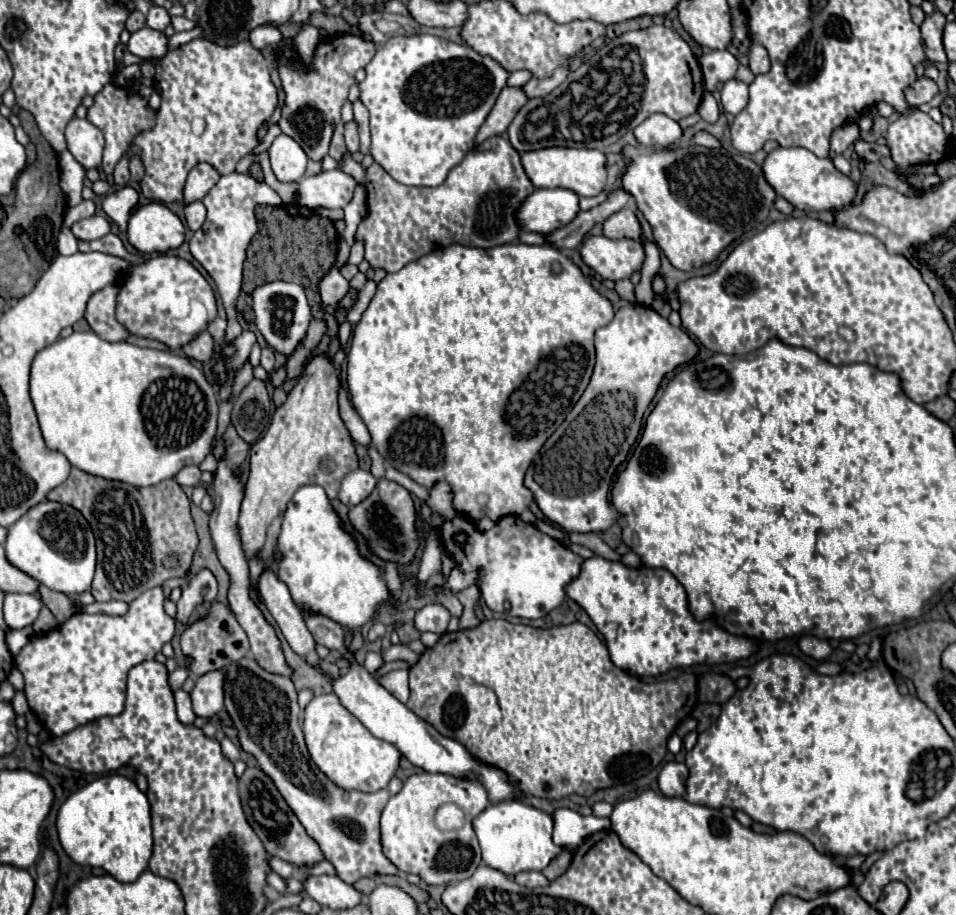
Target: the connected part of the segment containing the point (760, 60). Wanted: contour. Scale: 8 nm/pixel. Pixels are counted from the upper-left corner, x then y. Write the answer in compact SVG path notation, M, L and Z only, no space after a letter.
M752 44L752 46L750 46L748 66L750 66L750 70L752 70L754 74L764 74L764 72L768 72L770 60L768 60L768 54L764 52L764 46L758 46L758 44Z

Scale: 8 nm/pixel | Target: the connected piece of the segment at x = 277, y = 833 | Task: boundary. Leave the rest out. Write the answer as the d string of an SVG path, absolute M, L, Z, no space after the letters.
M258 766L246 768L246 772L238 780L238 790L240 790L240 800L242 800L246 820L254 828L258 838L262 840L268 856L290 862L292 866L314 866L324 860L324 854L322 854L320 846L316 844L316 840L312 840L306 834L304 826L296 818L296 814L288 808L286 800L278 792L278 788L272 784L272 780L268 780L268 776L264 776L264 772L260 772Z

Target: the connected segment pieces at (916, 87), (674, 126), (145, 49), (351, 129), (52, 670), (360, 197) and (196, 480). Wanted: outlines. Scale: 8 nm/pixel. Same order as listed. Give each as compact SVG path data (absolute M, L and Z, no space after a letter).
M928 76L918 78L910 88L906 88L908 104L914 104L914 106L930 102L936 94L938 94L938 84L932 78L928 78Z
M652 114L640 126L634 128L638 144L660 146L660 148L678 142L682 132L684 132L682 126L666 114Z
M144 26L136 32L132 32L126 48L134 56L140 56L140 58L160 58L166 54L166 42L168 42L168 38L164 32Z
M354 120L344 124L344 138L346 138L348 152L350 152L350 154L358 152L358 124L356 124Z
M152 588L136 598L124 616L74 614L52 632L34 636L14 658L24 676L30 710L54 736L64 736L102 716L122 714L128 670L154 660L162 644L172 640L174 628L174 618L164 612L162 588Z
M356 186L356 190L354 190L354 198L352 198L352 202L344 208L344 220L346 220L346 224L348 224L348 228L344 230L344 236L348 234L352 234L354 236L354 232L356 232L356 226L360 224L360 220L366 216L366 190L362 188L362 186Z
M184 466L178 474L176 480L180 486L198 486L200 484L200 468L198 466Z

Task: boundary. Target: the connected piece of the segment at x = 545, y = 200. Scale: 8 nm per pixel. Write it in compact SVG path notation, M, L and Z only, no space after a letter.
M566 188L534 190L514 214L518 226L526 232L554 232L578 214L578 196Z

